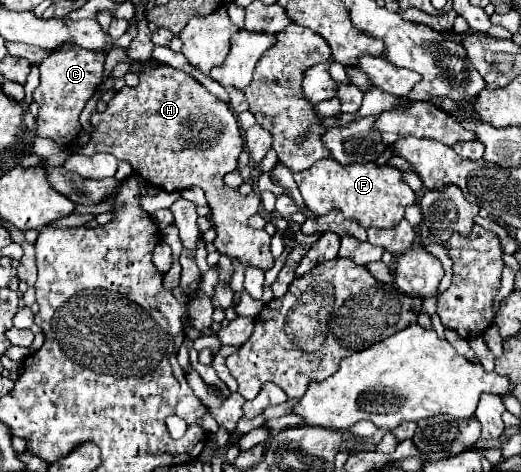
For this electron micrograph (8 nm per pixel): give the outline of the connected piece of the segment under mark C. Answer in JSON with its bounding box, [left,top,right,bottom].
[33,49,103,145]

